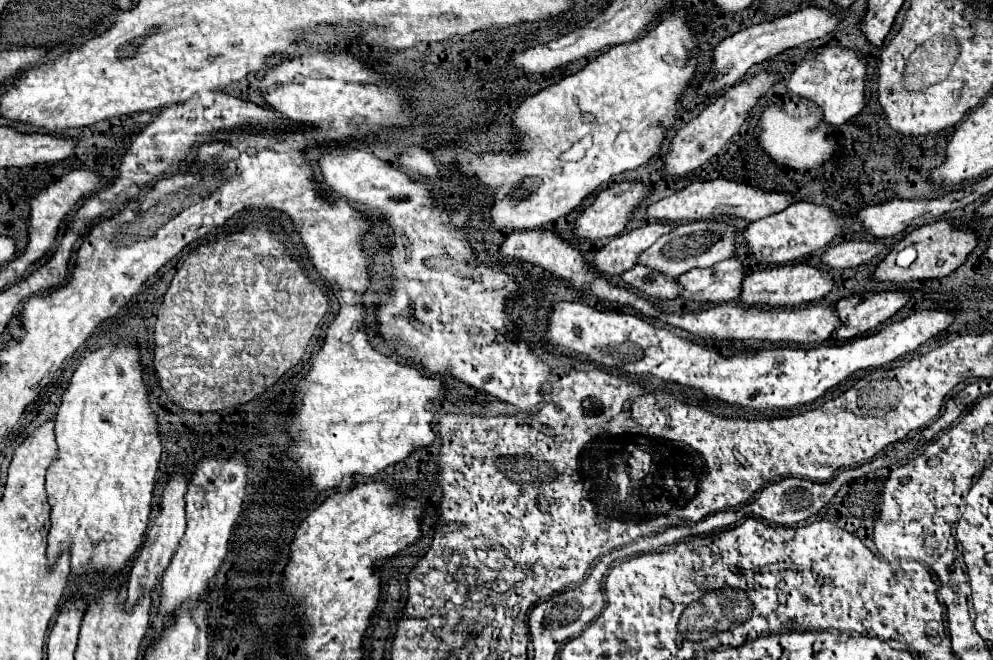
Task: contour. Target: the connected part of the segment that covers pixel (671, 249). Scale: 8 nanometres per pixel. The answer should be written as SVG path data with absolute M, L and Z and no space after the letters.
M691 222L675 226L669 234L663 234L651 248L637 256L641 266L647 266L665 278L677 278L691 268L709 268L721 260L733 256L735 228L725 222Z

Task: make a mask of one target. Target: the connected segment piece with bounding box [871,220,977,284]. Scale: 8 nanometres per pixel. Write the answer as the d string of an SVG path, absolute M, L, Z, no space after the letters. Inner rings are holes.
M947 220L931 222L931 224L925 224L917 230L913 230L903 240L899 240L893 246L893 250L875 266L875 272L873 272L871 280L881 282L881 284L915 284L915 282L929 280L929 278L943 278L943 276L951 274L953 270L957 270L975 246L977 246L975 232L963 230L963 228L953 228L951 222L947 222ZM905 246L913 246L917 250L917 260L911 266L901 268L901 266L895 264L895 256Z

